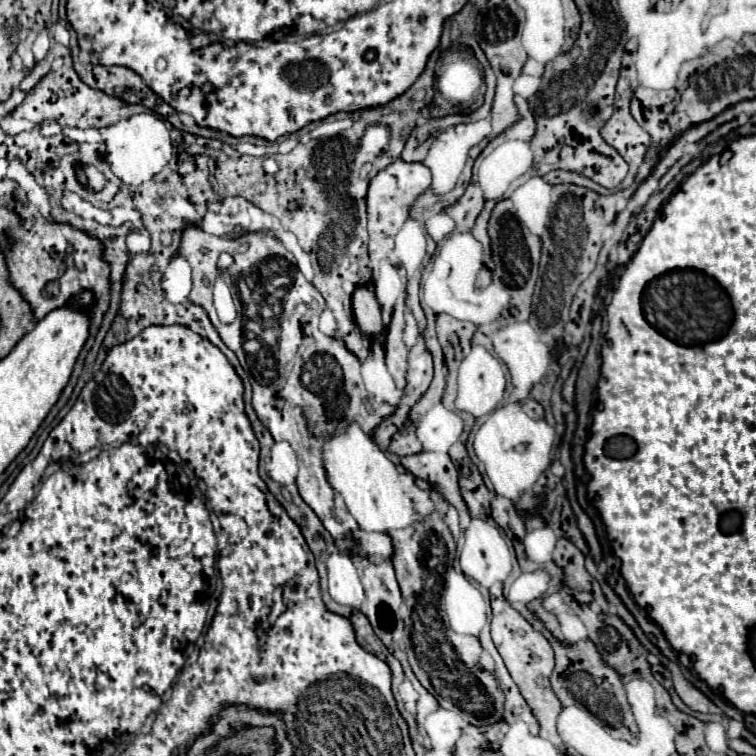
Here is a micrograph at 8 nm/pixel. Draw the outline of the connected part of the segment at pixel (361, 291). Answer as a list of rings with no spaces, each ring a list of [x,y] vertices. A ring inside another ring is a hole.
[[[359,287],[353,293],[353,315],[367,337],[381,337],[383,335],[383,321],[381,309],[375,299],[375,293],[369,287]]]

